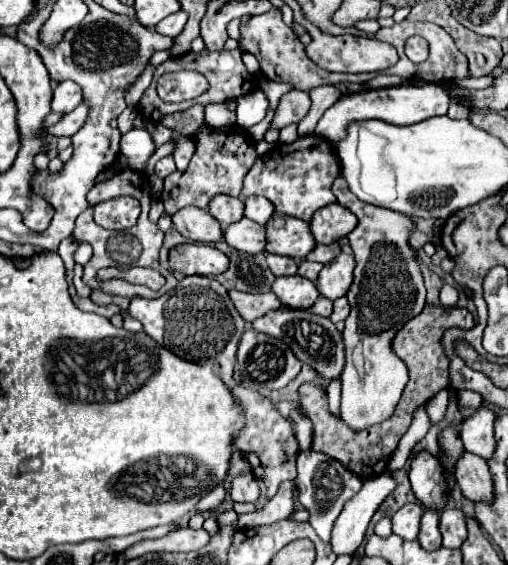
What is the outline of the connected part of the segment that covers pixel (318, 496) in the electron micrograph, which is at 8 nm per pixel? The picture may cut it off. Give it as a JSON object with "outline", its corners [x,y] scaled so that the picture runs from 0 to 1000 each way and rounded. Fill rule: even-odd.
{"outline":[[[591,798],[587,802],[587,844],[583,844],[583,862],[587,862],[587,887],[610,904],[610,929],[622,936],[626,950],[646,961],[650,958],[650,940],[654,929],[661,922],[661,915],[669,912],[677,890],[701,876],[713,862],[713,851],[681,834],[673,827],[673,819],[665,819],[661,812],[646,809],[642,802],[622,802],[622,798]]]}

